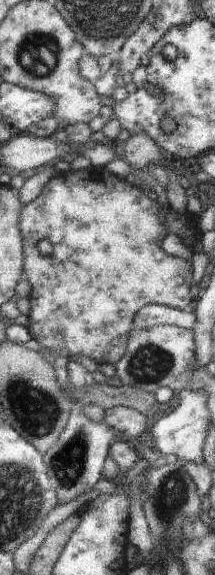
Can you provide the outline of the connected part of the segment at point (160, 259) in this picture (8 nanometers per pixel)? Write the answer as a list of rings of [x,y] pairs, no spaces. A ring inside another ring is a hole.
[[[62,167],[43,187],[40,195],[23,206],[19,218],[24,243],[23,278],[31,283],[27,328],[31,337],[41,345],[42,351],[68,359],[82,355],[97,364],[110,363],[115,366],[125,355],[128,336],[134,327],[133,317],[141,307],[159,304],[185,309],[193,301],[190,293],[194,283],[192,263],[167,255],[161,241],[167,231],[176,233],[178,237],[181,228],[190,234],[195,232],[195,221],[188,218],[192,210],[189,208],[187,215],[177,218],[169,208],[167,223],[163,227],[159,219],[160,203],[149,198],[141,188],[137,189],[111,173],[70,171]],[[41,239],[49,239],[53,245],[53,253],[49,257],[39,255],[36,249]]]

